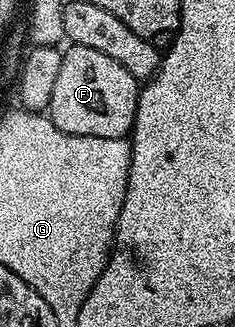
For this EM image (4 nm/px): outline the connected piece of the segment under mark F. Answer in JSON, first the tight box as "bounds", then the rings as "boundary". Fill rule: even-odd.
{"bounds":[48,44,140,139],"boundary":[[[71,44],[62,54],[62,62],[52,86],[48,116],[52,124],[60,131],[85,137],[116,139],[126,137],[134,127],[134,116],[138,106],[140,81],[133,78],[116,60],[108,58],[103,52],[94,51],[91,47]]]}

